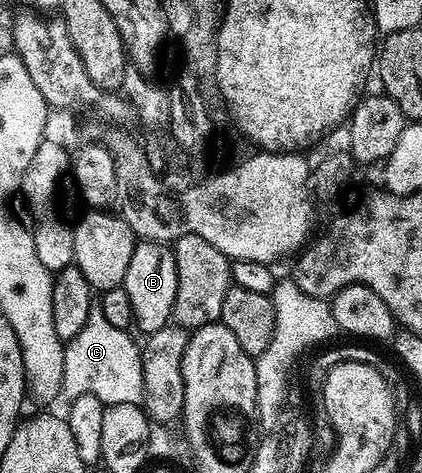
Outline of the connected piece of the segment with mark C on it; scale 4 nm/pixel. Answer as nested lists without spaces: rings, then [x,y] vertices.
[[[101,307],[90,310],[88,319],[74,331],[74,338],[64,345],[64,379],[58,392],[58,401],[69,407],[80,395],[96,395],[105,406],[116,403],[141,402],[143,367],[141,348],[127,330],[112,327],[104,319]]]

